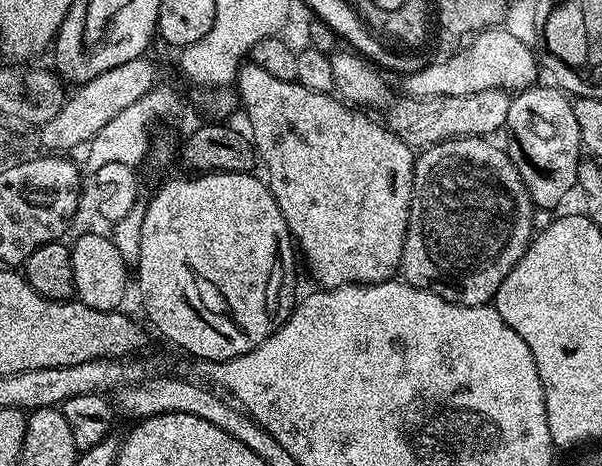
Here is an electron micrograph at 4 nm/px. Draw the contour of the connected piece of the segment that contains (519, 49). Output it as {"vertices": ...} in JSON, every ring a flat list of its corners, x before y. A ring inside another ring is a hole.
{"vertices":[[481,31,467,44,469,45,465,49,460,48,446,56,449,58,429,63,437,77,429,73,425,81,429,81,429,89,433,89,436,95,467,96,491,89,520,91,530,88,538,80,539,61,534,50,516,39,509,31]]}

